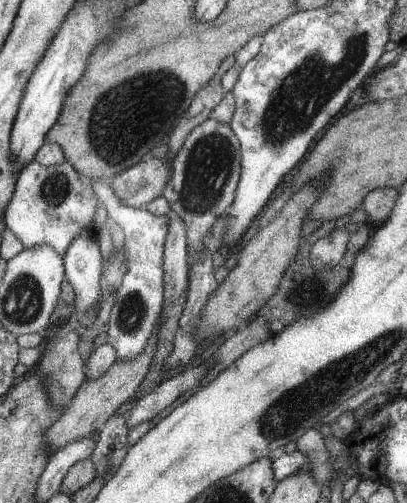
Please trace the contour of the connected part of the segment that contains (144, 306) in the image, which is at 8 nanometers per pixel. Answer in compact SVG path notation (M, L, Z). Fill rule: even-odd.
M96 179L91 186L105 205L108 221L116 222L124 233L122 250L127 258L127 271L115 294L104 339L116 349L117 360L129 361L142 352L163 312L165 289L163 247L171 224L168 215L154 215L147 210L135 209L122 203L109 181L102 182L101 179Z

